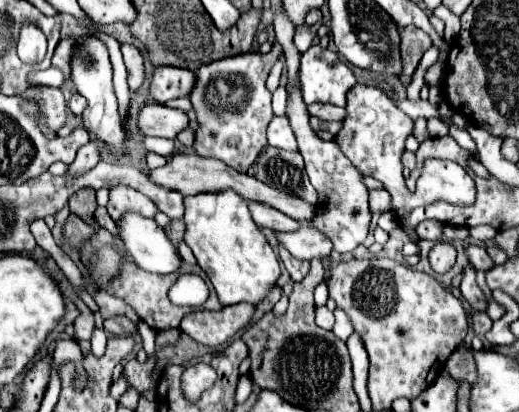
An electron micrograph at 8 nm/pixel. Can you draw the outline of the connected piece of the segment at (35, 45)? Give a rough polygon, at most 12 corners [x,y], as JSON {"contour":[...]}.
{"contour":[[23,25],[17,53],[25,63],[41,63],[45,35],[35,25]]}

